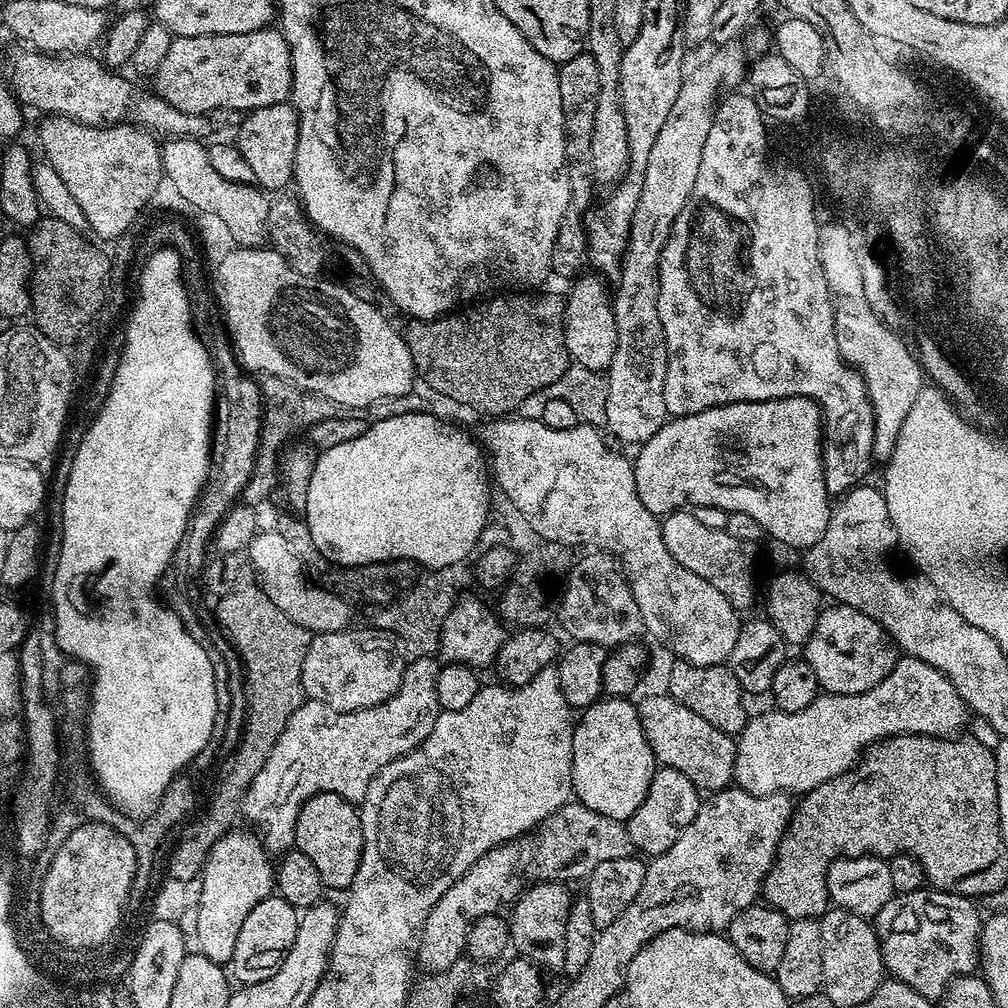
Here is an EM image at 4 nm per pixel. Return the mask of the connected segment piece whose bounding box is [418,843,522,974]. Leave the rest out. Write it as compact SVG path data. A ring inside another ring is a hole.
M506 843L490 849L482 858L478 858L478 862L470 866L470 870L466 870L466 874L462 874L462 878L458 878L458 882L454 882L454 886L450 886L450 890L446 890L446 894L442 894L440 901L432 907L418 936L418 948L420 944L418 964L419 967L420 964L424 967L425 973L442 972L454 966L454 962L458 962L465 955L467 934L472 923L483 915L499 913L503 909L503 904L508 906L515 901L521 891L522 883L520 884L519 878L516 877L516 852L512 847L511 843Z

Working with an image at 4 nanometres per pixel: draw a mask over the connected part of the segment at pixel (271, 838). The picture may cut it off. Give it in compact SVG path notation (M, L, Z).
M431 655L421 656L424 656L421 660L416 660L413 664L411 661L407 665L400 689L378 706L357 712L338 712L334 715L332 709L327 708L322 702L305 699L300 708L294 710L294 714L290 714L286 726L275 737L265 764L258 770L240 804L244 820L245 818L253 820L264 827L263 843L273 853L284 854L293 847L296 839L296 819L301 806L307 800L314 798L319 792L337 792L347 800L363 801L379 772L390 762L405 756L407 752L414 751L428 737L430 730L434 730L434 722L442 711L436 689L438 664L428 657Z

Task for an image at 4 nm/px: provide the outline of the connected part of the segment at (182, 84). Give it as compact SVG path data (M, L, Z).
M269 26L246 34L218 34L217 36L178 36L166 50L160 69L154 77L155 91L170 106L195 116L216 114L219 108L247 114L257 108L283 104L292 95L292 52L283 31Z

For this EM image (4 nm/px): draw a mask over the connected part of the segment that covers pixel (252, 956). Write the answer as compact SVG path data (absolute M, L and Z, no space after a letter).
M278 894L267 896L254 906L254 910L250 910L250 914L246 914L246 922L242 922L242 930L238 930L238 942L234 942L234 954L230 961L231 975L244 976L244 984L262 982L270 975L270 970L283 960L298 933L300 916L297 908Z

